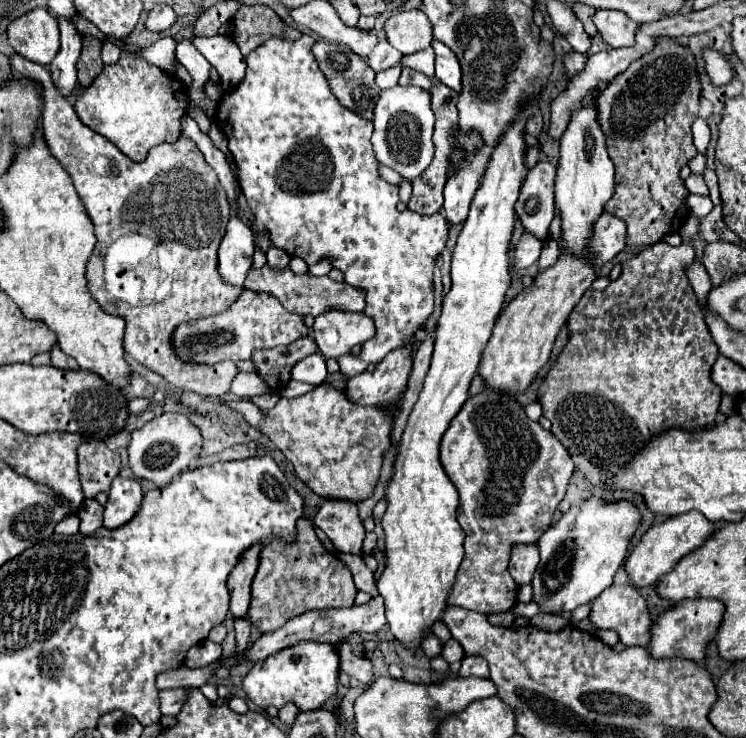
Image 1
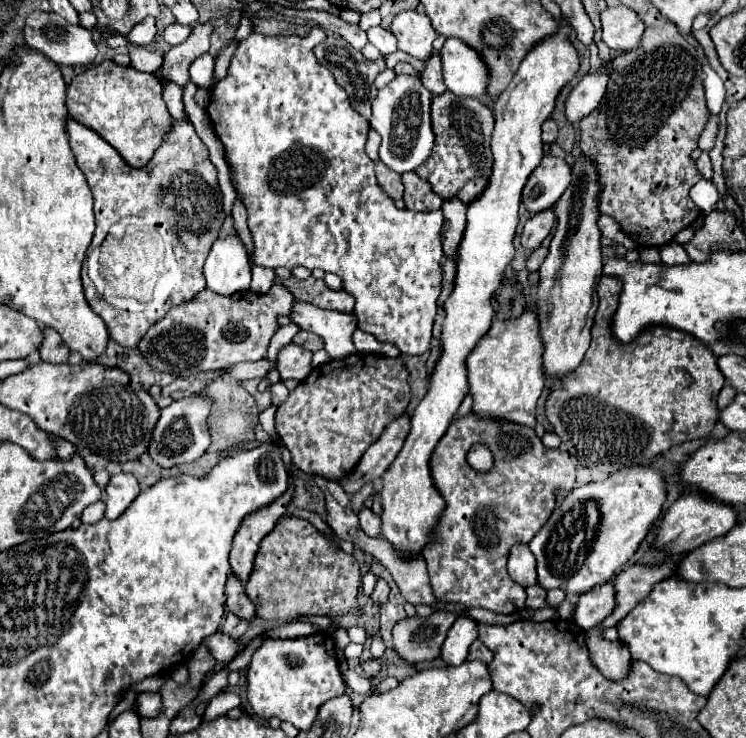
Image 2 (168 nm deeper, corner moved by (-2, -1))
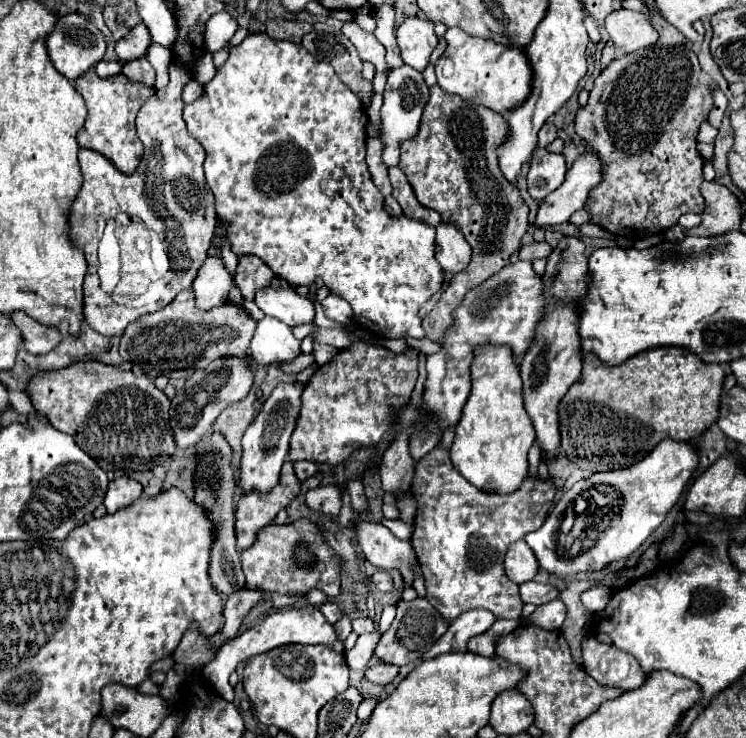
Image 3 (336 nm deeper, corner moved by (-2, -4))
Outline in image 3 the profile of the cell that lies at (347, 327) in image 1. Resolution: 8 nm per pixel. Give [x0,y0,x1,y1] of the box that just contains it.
[255,287,315,327]

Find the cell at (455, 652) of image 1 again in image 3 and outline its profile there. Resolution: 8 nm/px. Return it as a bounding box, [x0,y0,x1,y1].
[423,609,495,659]

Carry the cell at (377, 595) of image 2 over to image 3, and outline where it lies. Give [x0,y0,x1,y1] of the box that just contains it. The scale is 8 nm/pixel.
[371,571,393,591]

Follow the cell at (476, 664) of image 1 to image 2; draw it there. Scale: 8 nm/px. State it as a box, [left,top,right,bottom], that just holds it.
[469,640,493,662]

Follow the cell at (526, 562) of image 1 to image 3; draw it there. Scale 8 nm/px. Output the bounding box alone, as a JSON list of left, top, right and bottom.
[505,541,537,585]

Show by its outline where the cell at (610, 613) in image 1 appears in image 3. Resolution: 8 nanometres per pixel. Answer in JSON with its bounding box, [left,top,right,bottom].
[581,585,611,613]

